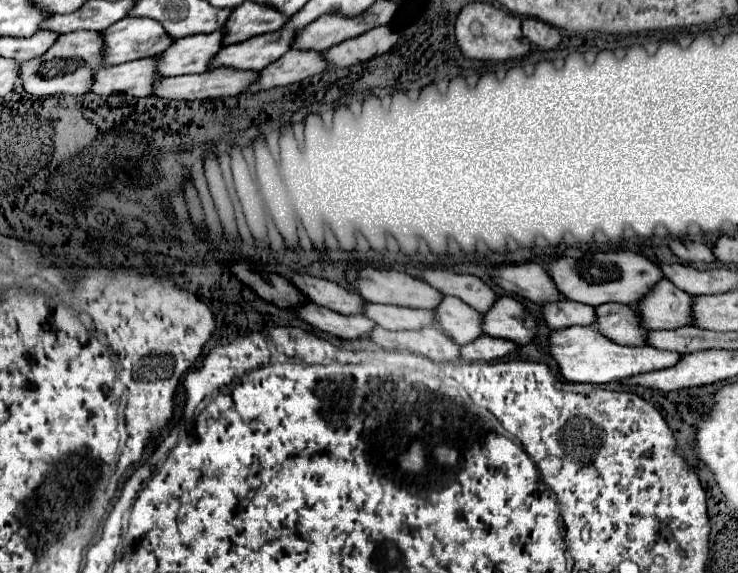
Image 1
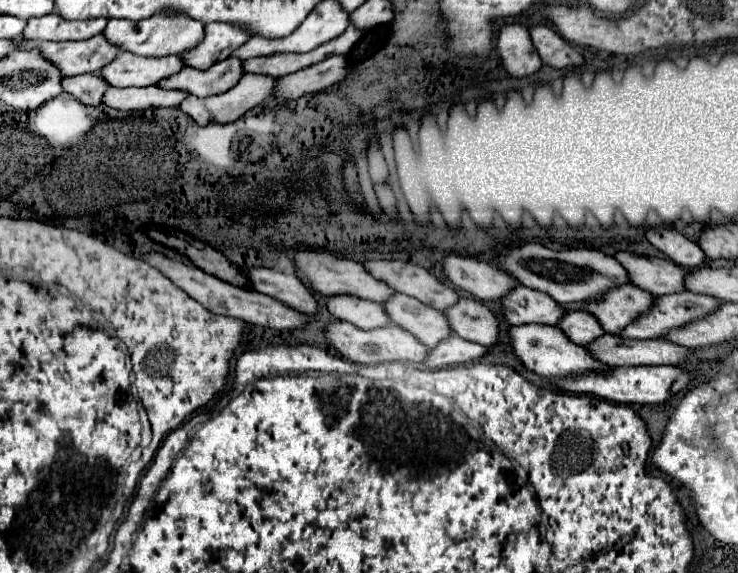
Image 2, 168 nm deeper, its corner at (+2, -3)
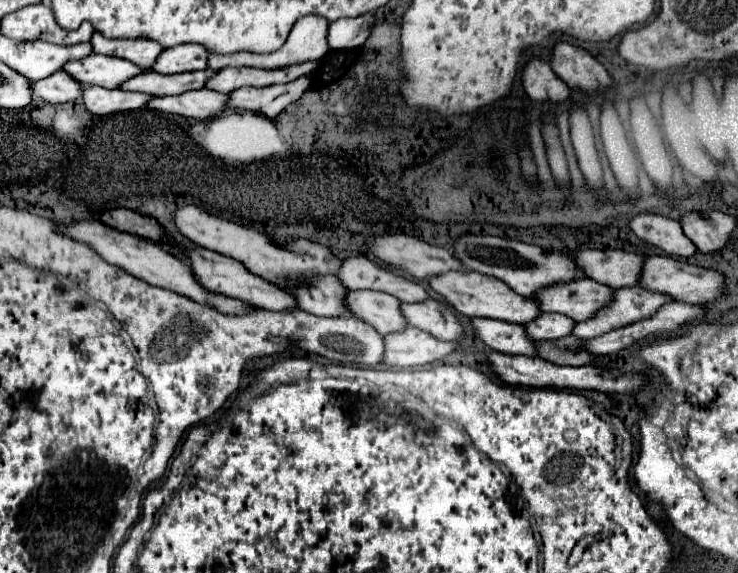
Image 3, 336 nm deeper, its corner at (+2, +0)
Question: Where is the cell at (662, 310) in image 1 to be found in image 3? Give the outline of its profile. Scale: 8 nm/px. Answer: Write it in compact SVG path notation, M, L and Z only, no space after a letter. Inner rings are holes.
M577 279L573 283L551 285L535 297L541 303L541 311L563 313L575 321L593 319L615 297L615 289L595 283L593 279Z

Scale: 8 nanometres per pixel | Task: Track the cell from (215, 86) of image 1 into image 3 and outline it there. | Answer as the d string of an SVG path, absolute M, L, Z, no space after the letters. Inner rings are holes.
M99 85L87 87L83 93L85 107L95 115L109 115L115 111L131 111L145 107L153 95L137 93L137 91L123 91L123 89L105 89Z

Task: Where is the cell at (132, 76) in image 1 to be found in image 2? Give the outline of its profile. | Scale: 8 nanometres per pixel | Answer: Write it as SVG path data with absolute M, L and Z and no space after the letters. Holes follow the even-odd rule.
M81 74L75 78L63 78L61 86L63 86L63 92L71 94L75 100L87 106L101 104L103 92L109 88L107 82L97 74Z

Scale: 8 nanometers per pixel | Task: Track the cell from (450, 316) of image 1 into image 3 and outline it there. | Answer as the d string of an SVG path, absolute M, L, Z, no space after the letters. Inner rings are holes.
M349 291L347 307L351 313L367 323L371 323L379 333L395 333L407 329L407 319L401 311L401 301L383 291Z

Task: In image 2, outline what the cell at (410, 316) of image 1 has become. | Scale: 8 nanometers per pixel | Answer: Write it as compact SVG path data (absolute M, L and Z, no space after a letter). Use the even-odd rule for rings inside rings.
M343 294L343 296L327 296L325 304L327 304L327 310L331 316L335 316L337 320L343 320L343 322L351 322L363 330L371 330L371 328L389 324L389 318L383 310L383 306L377 302L371 302L371 300Z

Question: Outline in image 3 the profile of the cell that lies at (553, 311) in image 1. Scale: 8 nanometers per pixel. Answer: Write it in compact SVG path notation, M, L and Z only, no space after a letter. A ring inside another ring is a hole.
M449 271L445 275L439 275L435 279L429 279L431 287L445 297L445 301L459 313L469 315L469 317L487 317L487 319L499 319L499 321L507 321L507 323L521 323L527 325L533 319L537 319L541 315L541 305L539 301L529 299L525 295L515 293L511 287L507 287L507 283L503 283L501 279L477 273L477 271Z

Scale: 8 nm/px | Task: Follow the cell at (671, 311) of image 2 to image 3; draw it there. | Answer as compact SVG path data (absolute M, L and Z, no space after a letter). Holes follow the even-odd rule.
M639 285L635 287L623 287L615 291L615 303L611 307L605 307L603 313L595 315L595 319L583 321L575 325L573 335L581 339L593 339L599 335L605 335L613 329L627 327L631 323L637 323L639 319L649 319L667 303L673 303L671 295L655 293L649 289L643 289Z

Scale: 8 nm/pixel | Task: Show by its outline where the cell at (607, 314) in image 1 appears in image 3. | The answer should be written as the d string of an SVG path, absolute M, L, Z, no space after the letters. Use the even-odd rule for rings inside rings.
M543 313L539 319L531 321L529 325L525 325L531 339L539 339L539 341L553 341L553 339L561 339L565 335L573 333L575 321L567 315L559 315L559 313Z

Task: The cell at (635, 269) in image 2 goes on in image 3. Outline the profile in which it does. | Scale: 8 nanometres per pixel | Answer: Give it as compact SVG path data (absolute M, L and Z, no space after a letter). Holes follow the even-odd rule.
M585 249L575 255L577 265L585 271L587 277L611 285L613 289L639 285L645 259L647 255L643 253L629 253L621 249Z

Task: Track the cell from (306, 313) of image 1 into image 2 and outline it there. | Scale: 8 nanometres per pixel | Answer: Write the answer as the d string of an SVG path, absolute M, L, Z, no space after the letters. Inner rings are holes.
M151 252L151 254L143 254L141 256L143 262L147 262L149 266L157 268L165 278L169 278L175 286L183 288L183 292L187 292L195 302L199 302L203 308L207 308L213 314L221 314L221 316L231 316L231 318L241 318L249 324L257 324L257 326L265 326L265 328L275 328L275 330L293 330L299 326L305 326L309 316L305 314L297 314L295 310L283 306L281 302L277 302L271 296L263 296L259 292L253 290L245 290L241 286L233 286L229 282L223 282L195 266L187 266L181 260L173 260L167 258L159 252Z

